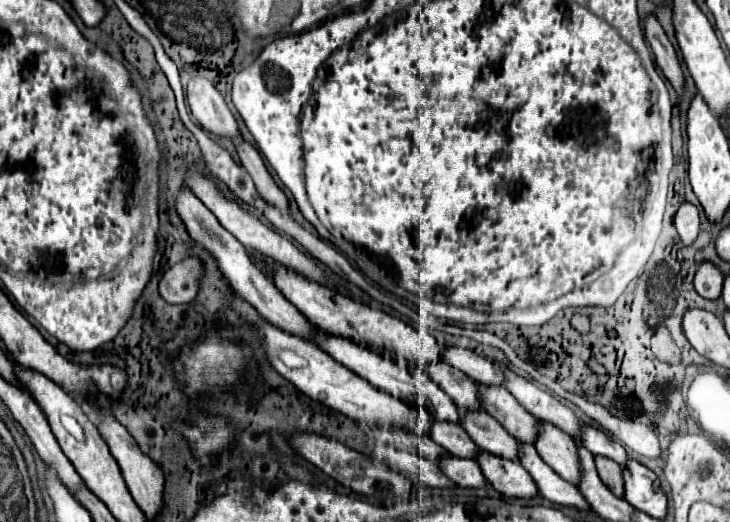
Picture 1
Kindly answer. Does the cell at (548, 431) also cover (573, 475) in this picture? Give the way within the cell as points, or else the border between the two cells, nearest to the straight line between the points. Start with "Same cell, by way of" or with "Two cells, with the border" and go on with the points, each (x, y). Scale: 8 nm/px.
Same cell, by way of (563, 453)

